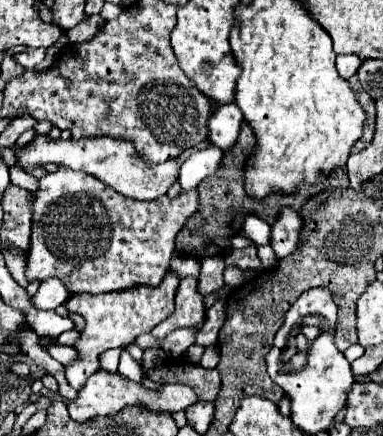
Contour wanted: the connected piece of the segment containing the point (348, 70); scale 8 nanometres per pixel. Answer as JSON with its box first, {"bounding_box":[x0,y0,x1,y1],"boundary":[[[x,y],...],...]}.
{"bounding_box":[337,55,361,79],"boundary":[[[337,55],[337,71],[341,77],[349,79],[359,67],[361,67],[361,59],[359,55]]]}

